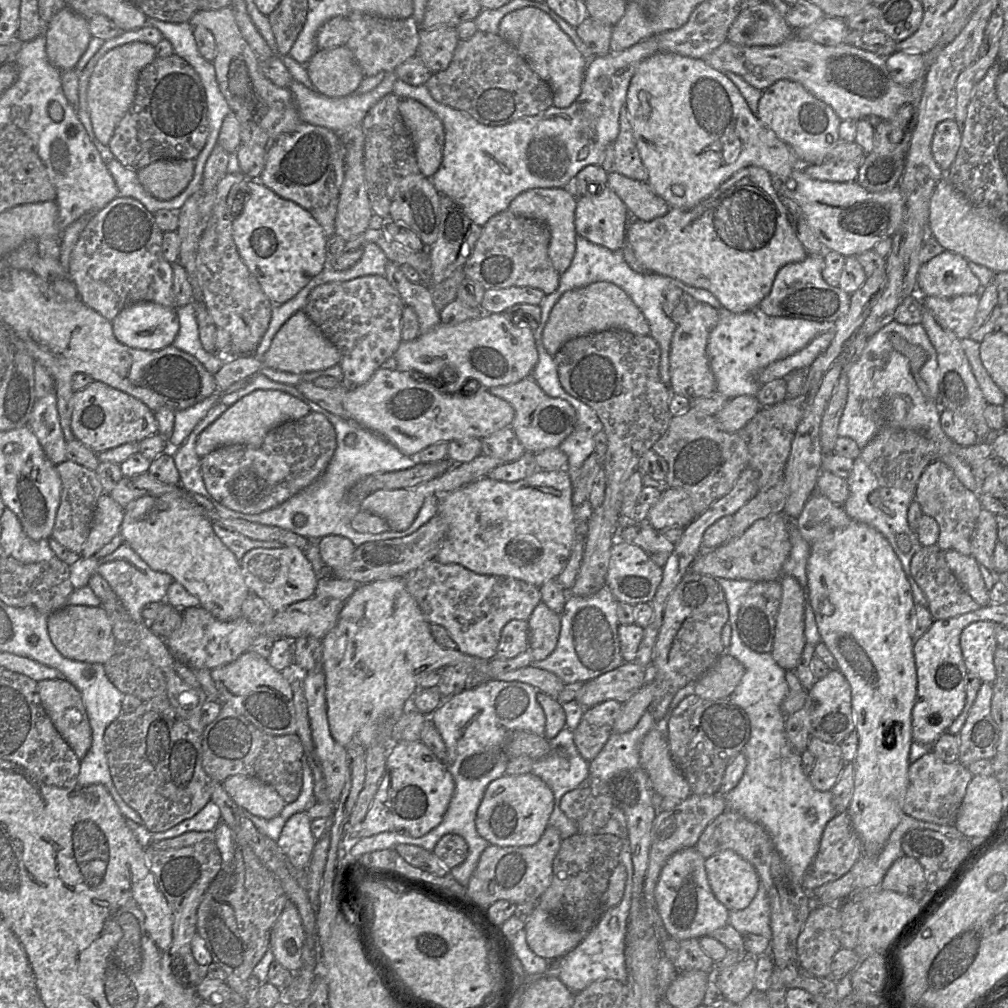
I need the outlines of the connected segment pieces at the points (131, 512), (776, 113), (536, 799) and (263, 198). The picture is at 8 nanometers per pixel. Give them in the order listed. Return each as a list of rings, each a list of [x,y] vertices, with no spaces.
[[[143,496],[124,509],[120,534],[148,566],[157,572],[171,575],[200,601],[200,607],[221,621],[242,617],[242,604],[250,593],[239,561],[213,530],[213,522],[196,503],[175,496]]]
[[[779,80],[762,91],[756,116],[778,139],[791,148],[800,165],[825,162],[826,155],[840,141],[838,127],[841,119],[834,110],[800,83],[791,80]]]
[[[531,772],[514,776],[504,774],[486,788],[477,810],[475,825],[479,835],[491,845],[532,846],[548,827],[553,808],[553,791],[540,777]]]
[[[247,180],[248,193],[240,214],[243,195],[234,208],[233,235],[240,256],[274,305],[293,298],[312,278],[326,268],[327,246],[322,226],[311,212],[284,199],[259,180]]]

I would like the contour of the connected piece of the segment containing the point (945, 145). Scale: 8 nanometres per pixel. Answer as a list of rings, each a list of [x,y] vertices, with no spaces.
[[[951,119],[940,122],[933,134],[931,152],[935,162],[943,172],[954,162],[961,145],[962,129]]]

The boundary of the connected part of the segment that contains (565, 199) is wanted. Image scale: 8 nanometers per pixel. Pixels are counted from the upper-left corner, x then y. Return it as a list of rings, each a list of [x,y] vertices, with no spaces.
[[[537,187],[527,189],[518,194],[507,208],[515,215],[533,218],[548,227],[550,232],[548,255],[554,268],[560,274],[567,270],[575,254],[577,236],[575,228],[576,199],[563,187]]]

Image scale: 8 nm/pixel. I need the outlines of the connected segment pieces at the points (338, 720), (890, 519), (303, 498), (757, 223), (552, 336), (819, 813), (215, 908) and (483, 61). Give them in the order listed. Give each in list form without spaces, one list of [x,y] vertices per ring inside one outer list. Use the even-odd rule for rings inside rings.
[[[391,578],[386,580],[375,580],[369,583],[360,585],[355,592],[346,600],[344,607],[340,612],[338,621],[335,627],[329,631],[322,639],[322,670],[325,674],[326,681],[326,705],[327,718],[332,737],[341,746],[346,747],[351,741],[359,741],[365,749],[374,742],[388,742],[388,747],[391,742],[391,730],[393,725],[401,717],[401,715],[410,707],[412,696],[419,689],[419,681],[436,669],[443,669],[447,666],[453,666],[459,663],[470,665],[474,671],[487,673],[487,665],[489,660],[477,658],[460,652],[458,649],[451,650],[442,648],[433,638],[430,623],[426,621],[420,611],[414,598],[406,589],[403,578]]]
[[[860,456],[853,460],[851,473],[846,480],[850,493],[842,507],[852,520],[875,528],[888,540],[899,558],[903,571],[910,583],[914,603],[927,608],[927,600],[910,572],[910,560],[922,546],[916,531],[909,527],[907,519],[907,510],[914,500],[915,492],[881,486],[874,473]]]
[[[260,372],[249,378],[248,384],[244,388],[223,395],[222,403],[227,406],[232,406],[243,397],[260,389],[286,392],[308,404],[312,411],[321,413],[327,417],[336,432],[336,449],[325,471],[310,485],[279,506],[259,514],[244,514],[236,511],[232,512],[223,508],[217,504],[216,500],[210,501],[220,517],[227,519],[239,518],[266,526],[280,527],[312,541],[320,540],[328,535],[339,535],[348,538],[355,547],[358,547],[366,542],[397,539],[411,535],[437,514],[440,497],[430,495],[425,499],[415,520],[408,529],[404,531],[388,530],[378,534],[356,532],[351,526],[351,520],[359,511],[361,511],[361,504],[350,503],[347,498],[348,491],[356,483],[369,475],[412,468],[417,464],[416,459],[402,454],[391,442],[381,435],[369,431],[354,422],[341,419],[335,414],[325,410],[320,405],[304,396],[295,386],[272,381]],[[350,433],[355,434],[357,437],[357,442],[353,447],[345,444],[345,438]]]
[[[756,166],[734,173],[692,209],[670,208],[665,215],[651,221],[630,219],[625,239],[647,272],[706,289],[733,313],[756,308],[770,292],[778,270],[786,264],[802,262],[808,255],[789,224],[775,181],[765,169]]]
[[[597,281],[561,295],[542,332],[542,343],[545,350],[555,356],[570,339],[610,329],[625,330],[640,336],[650,333],[644,315],[623,289],[608,281]]]
[[[715,578],[722,587],[729,610],[728,622],[732,637],[725,650],[738,659],[745,673],[728,697],[741,707],[750,721],[750,737],[742,753],[747,764],[737,786],[725,795],[727,810],[732,810],[746,819],[760,824],[771,836],[776,849],[790,867],[794,878],[802,884],[806,869],[820,847],[827,823],[835,816],[830,791],[816,790],[804,774],[800,755],[792,750],[786,732],[786,717],[781,705],[788,694],[786,670],[781,668],[770,653],[758,653],[747,647],[738,632],[737,618],[740,607],[750,588],[757,582]]]
[[[213,782],[211,799],[215,803],[224,821],[231,830],[234,840],[234,857],[229,867],[221,869],[212,880],[197,911],[197,932],[205,941],[205,946],[216,963],[226,973],[226,983],[236,993],[246,999],[247,981],[252,975],[254,967],[262,959],[270,943],[270,933],[275,922],[282,913],[288,900],[292,901],[298,909],[306,936],[316,934],[316,913],[310,903],[307,892],[300,887],[288,871],[284,860],[277,858],[264,843],[264,834],[245,817],[242,810],[231,799],[220,782]]]
[[[479,30],[467,40],[459,39],[448,68],[432,74],[425,85],[436,101],[464,111],[478,122],[491,126],[504,125],[524,116],[536,115],[553,103],[549,84],[530,68],[510,42],[498,34]]]

